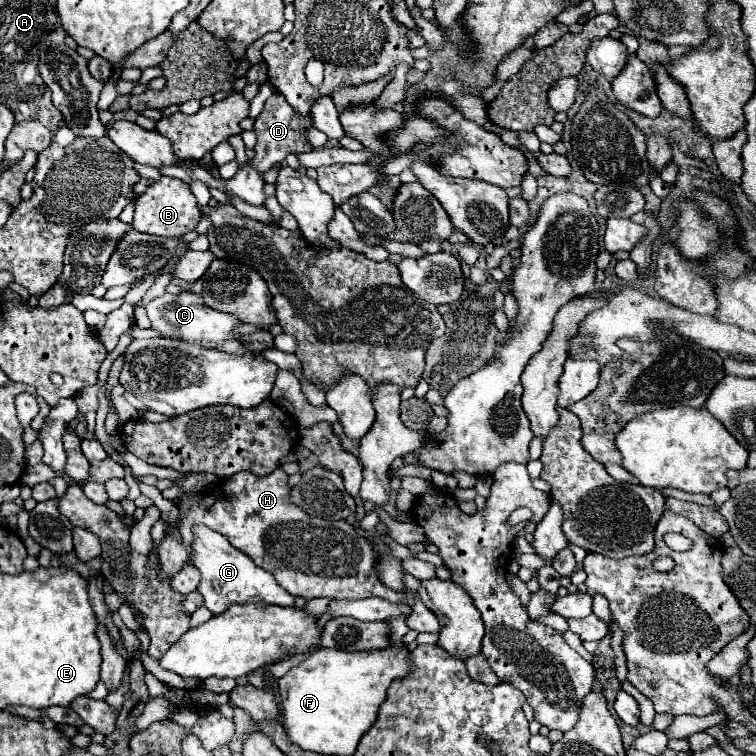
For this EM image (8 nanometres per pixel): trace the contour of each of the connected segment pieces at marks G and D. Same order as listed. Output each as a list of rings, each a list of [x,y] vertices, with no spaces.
[[[196,528],[194,540],[194,566],[200,570],[202,580],[198,592],[204,596],[204,606],[212,612],[224,612],[232,604],[246,604],[250,598],[258,598],[264,604],[294,608],[294,596],[276,584],[274,576],[264,568],[256,566],[250,556],[234,548],[222,534],[210,528]]]
[[[274,92],[266,104],[264,104],[264,110],[262,114],[256,118],[256,124],[254,124],[254,132],[258,136],[258,142],[254,146],[254,160],[250,162],[250,166],[264,174],[268,172],[274,164],[280,164],[284,162],[286,154],[302,154],[302,152],[310,152],[312,146],[308,144],[308,140],[302,136],[302,130],[304,128],[310,128],[312,126],[312,120],[306,118],[302,120],[302,116],[296,116],[296,112],[290,108],[290,104],[284,100],[284,96],[280,92]]]

